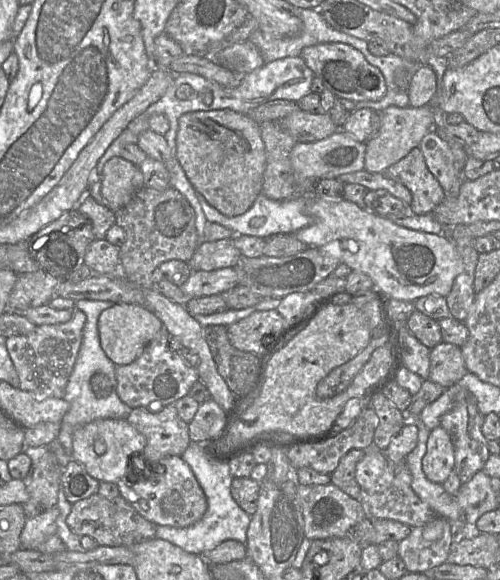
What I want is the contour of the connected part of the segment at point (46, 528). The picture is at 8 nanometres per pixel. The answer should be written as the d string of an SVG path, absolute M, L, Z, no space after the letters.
M56 506L43 513L28 518L20 536L23 549L37 550L48 537L57 534L57 517L59 510Z

